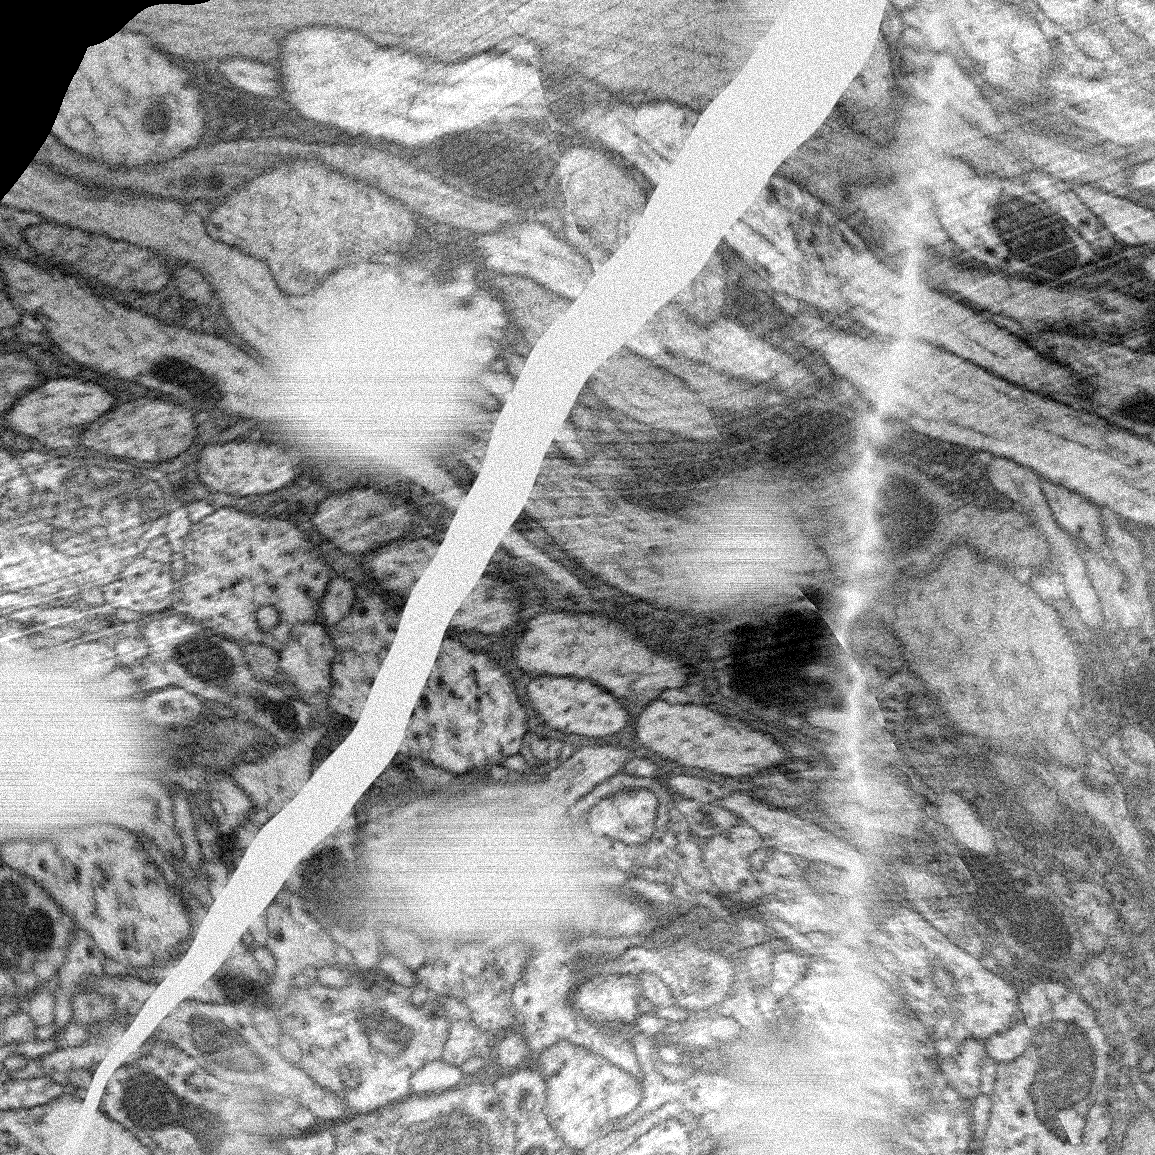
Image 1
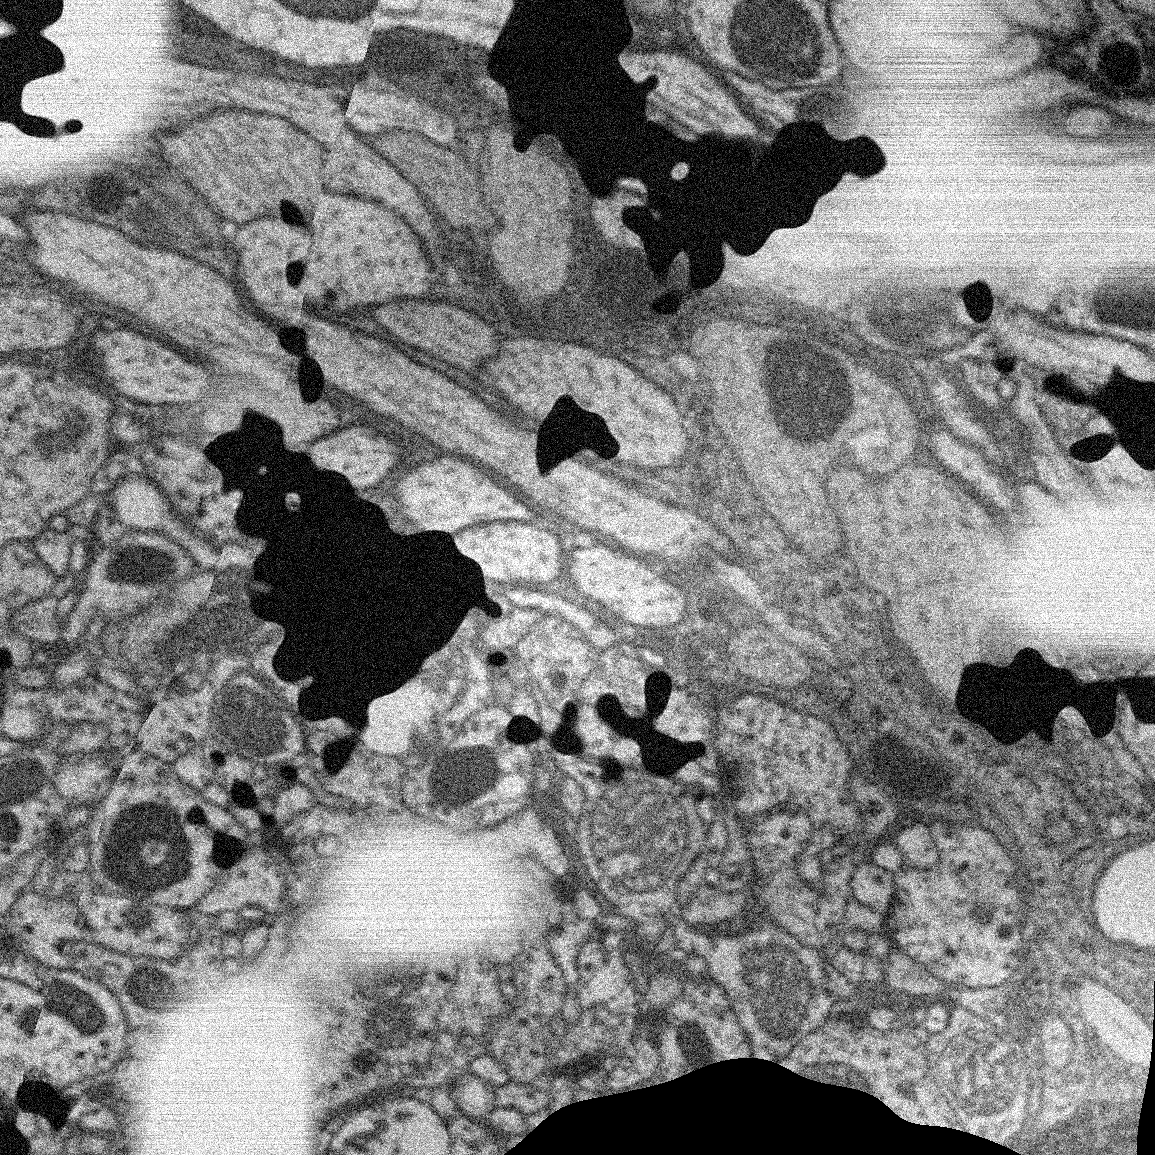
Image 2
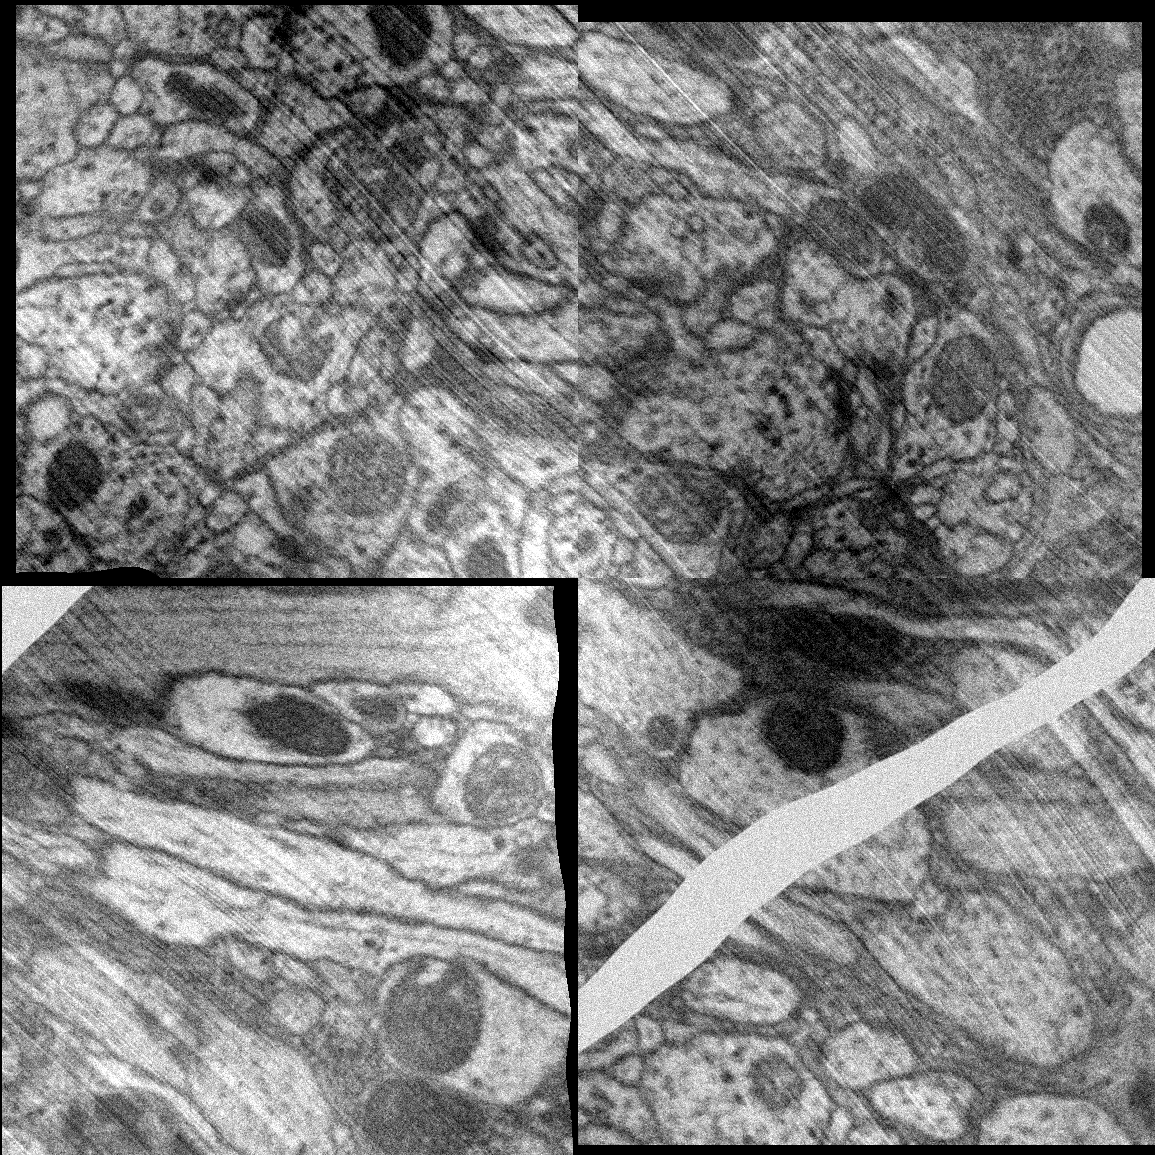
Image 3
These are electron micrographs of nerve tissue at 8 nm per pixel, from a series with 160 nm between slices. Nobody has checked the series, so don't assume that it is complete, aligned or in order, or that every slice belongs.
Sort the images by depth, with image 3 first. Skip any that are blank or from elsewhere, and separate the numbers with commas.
3, 1, 2

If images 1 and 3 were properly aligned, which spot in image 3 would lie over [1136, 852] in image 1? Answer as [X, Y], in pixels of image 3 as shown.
[1002, 147]

